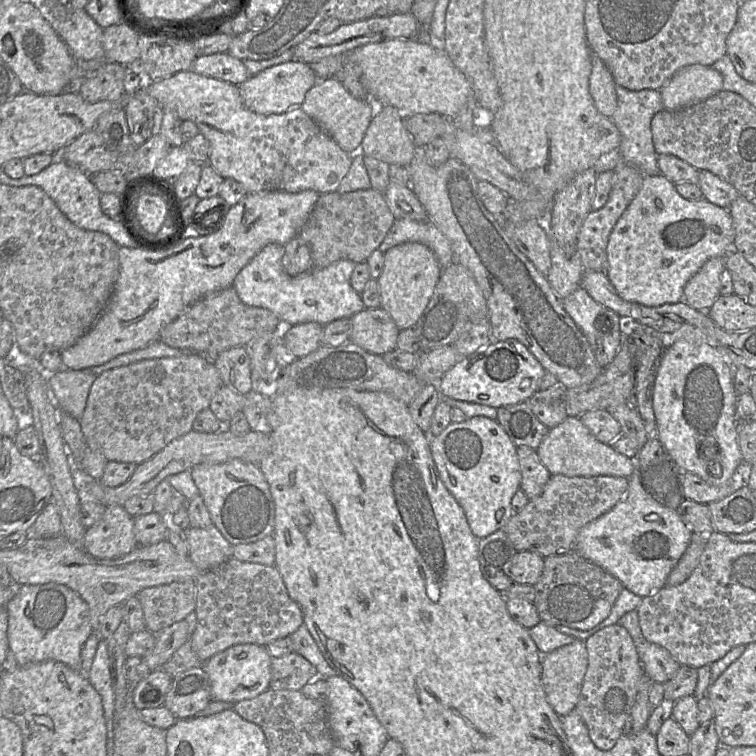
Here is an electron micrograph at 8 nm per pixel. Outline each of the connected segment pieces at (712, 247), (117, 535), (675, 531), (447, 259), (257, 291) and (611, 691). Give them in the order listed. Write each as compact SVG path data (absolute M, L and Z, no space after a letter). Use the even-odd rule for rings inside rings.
M662 174L645 176L642 186L615 224L607 244L606 276L618 295L648 307L683 300L688 280L710 258L734 250L735 232L728 209L707 200L684 199Z
M119 505L108 506L102 517L86 528L84 550L98 559L117 559L137 545L133 517Z
M636 466L628 478L628 490L623 499L582 527L573 550L643 598L666 585L670 572L687 549L692 533L676 509L663 505L645 490L640 470Z
M395 219L378 250L385 254L388 249L407 242L426 245L438 260L441 273L454 261L449 240L429 219L426 221Z
M268 244L238 273L232 287L245 305L267 309L292 326L307 322L325 326L335 320L351 318L364 310L360 294L350 283L355 262L338 260L323 269L292 277L282 266L284 253L285 245Z
M618 623L598 630L585 640L585 644L588 665L574 710L582 717L594 745L600 750L610 750L623 734L644 670L633 639Z

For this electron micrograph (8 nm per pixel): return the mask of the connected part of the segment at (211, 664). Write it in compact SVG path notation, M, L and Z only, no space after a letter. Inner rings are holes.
M239 644L220 652L203 664L211 684L212 700L237 703L252 699L270 689L272 657L265 646Z

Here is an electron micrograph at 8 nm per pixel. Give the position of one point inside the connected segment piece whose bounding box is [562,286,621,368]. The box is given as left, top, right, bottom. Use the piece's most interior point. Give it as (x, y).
(601, 326)

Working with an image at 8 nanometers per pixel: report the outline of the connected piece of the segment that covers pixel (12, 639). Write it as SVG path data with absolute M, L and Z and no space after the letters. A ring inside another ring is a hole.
M57 583L22 585L16 587L15 596L5 607L8 613L8 647L13 652L18 666L55 660L81 672L81 649L92 633L92 627L88 605L76 592Z

